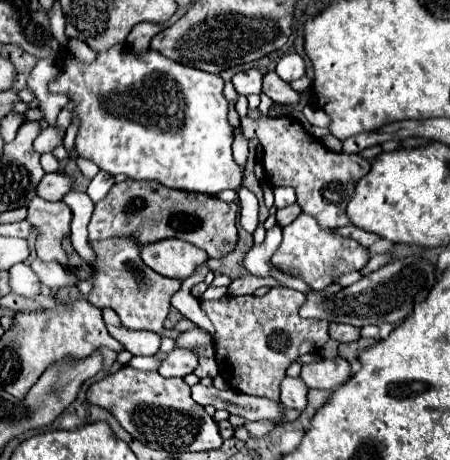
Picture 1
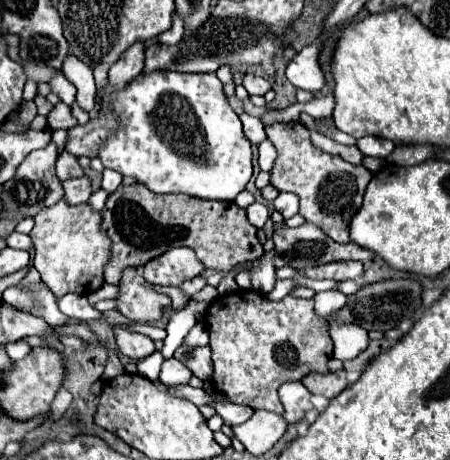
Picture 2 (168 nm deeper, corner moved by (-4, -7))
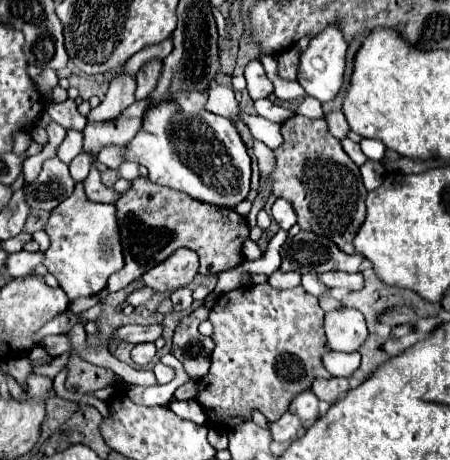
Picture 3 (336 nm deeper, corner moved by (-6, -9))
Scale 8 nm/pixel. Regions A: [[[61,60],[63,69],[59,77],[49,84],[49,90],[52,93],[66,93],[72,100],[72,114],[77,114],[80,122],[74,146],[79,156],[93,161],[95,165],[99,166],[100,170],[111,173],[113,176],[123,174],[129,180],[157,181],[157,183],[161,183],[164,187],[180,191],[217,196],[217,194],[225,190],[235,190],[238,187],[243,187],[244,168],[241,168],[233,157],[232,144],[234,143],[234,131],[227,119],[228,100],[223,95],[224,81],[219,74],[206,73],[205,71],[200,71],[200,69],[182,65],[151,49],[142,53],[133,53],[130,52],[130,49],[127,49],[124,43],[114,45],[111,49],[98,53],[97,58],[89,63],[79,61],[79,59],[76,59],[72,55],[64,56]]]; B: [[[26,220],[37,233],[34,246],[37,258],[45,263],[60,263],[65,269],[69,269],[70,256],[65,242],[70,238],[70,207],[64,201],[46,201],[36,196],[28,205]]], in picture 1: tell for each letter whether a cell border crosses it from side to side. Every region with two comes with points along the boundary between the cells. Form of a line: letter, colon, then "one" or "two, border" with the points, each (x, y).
A: one
B: one

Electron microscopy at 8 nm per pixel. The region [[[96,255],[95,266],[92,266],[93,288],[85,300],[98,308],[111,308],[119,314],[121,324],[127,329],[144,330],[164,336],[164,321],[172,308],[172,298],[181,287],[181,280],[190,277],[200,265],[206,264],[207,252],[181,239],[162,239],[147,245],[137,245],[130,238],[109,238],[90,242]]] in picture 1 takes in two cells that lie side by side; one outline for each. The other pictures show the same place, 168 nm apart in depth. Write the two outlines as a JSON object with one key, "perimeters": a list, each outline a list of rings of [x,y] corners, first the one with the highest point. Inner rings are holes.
{"perimeters":[[[[109,238],[90,242],[96,255],[92,266],[93,288],[85,300],[98,308],[111,308],[119,314],[127,329],[144,330],[164,336],[164,321],[172,308],[172,298],[179,291],[177,279],[165,278],[147,267],[140,256],[140,245],[130,238]]],[[[162,239],[140,246],[140,256],[147,267],[162,277],[181,280],[206,264],[207,252],[181,239]]]]}

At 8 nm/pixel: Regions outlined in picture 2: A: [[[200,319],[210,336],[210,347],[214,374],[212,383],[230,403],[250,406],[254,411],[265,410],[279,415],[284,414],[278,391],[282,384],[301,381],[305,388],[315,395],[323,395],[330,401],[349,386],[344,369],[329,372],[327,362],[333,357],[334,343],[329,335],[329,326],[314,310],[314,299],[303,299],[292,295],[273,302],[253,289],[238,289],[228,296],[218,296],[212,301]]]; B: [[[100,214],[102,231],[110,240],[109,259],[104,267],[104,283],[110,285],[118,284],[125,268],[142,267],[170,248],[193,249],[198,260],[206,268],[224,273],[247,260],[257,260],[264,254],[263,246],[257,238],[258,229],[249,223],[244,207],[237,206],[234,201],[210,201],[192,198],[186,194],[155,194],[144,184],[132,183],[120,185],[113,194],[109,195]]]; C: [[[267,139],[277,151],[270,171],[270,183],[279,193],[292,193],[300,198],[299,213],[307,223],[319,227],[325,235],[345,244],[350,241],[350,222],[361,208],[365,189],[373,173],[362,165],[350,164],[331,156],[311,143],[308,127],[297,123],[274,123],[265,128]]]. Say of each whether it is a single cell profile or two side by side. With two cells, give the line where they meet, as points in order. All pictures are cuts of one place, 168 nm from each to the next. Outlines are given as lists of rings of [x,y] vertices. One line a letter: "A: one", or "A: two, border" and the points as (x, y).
A: two, border (328, 372), (309, 371), (299, 380)
B: one
C: one

